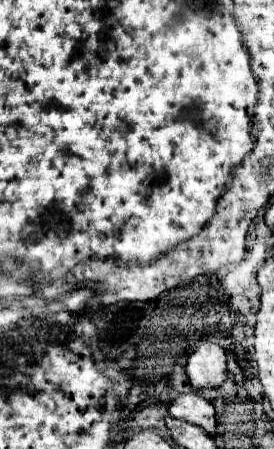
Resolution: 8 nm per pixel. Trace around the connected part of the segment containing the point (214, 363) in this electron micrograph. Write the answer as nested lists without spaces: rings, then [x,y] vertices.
[[[202,342],[188,358],[186,374],[194,388],[214,388],[226,380],[226,352],[214,342]]]

